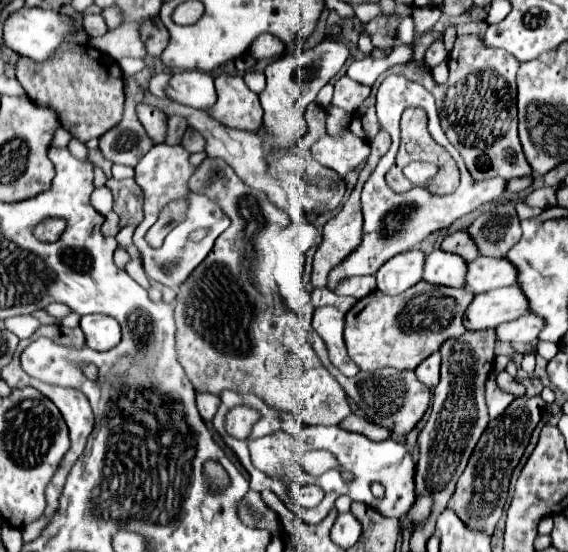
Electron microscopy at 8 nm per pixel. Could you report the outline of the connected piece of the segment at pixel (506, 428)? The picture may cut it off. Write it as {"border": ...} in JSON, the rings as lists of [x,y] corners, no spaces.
{"border":[[[541,396],[535,398],[515,398],[507,410],[489,422],[487,430],[483,432],[481,440],[477,442],[469,464],[465,468],[465,472],[461,474],[459,482],[457,482],[457,490],[451,496],[447,508],[451,508],[465,526],[469,528],[481,528],[485,530],[489,536],[493,534],[493,528],[497,524],[497,520],[501,518],[505,500],[507,500],[507,486],[513,474],[513,468],[519,464],[519,458],[525,452],[525,446],[529,444],[531,432],[535,430],[537,422],[541,420],[541,416],[545,414],[545,402]]]}

